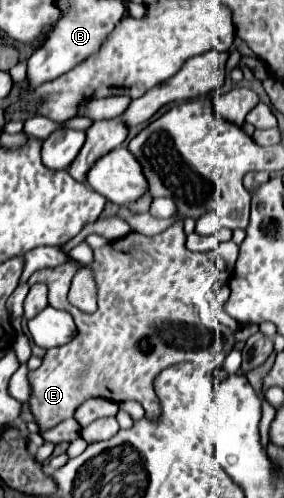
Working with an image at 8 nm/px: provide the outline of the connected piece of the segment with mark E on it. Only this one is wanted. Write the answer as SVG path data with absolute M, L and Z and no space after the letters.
M183 222L151 238L139 232L131 232L121 240L109 242L107 246L95 250L95 262L91 264L95 272L95 282L97 282L97 304L99 304L97 312L93 314L87 314L75 308L67 300L69 282L77 270L75 264L65 262L61 266L35 272L29 278L29 286L37 282L47 284L49 304L53 308L71 312L77 324L75 338L67 342L65 346L49 348L43 364L37 370L29 372L29 382L33 388L33 396L29 402L31 402L31 412L37 418L39 430L41 432L49 430L57 426L59 422L71 418L77 406L85 402L87 398L107 398L117 404L135 400L145 408L145 418L157 420L161 414L161 402L159 402L159 396L155 394L153 380L157 378L161 370L179 362L191 362L197 370L215 372L217 364L223 364L227 354L235 348L233 330L231 330L231 336L215 336L207 326L203 326L204 296L213 297L217 289L220 289L230 278L226 271L217 269L214 263L215 256L217 254L195 254L185 248Z

